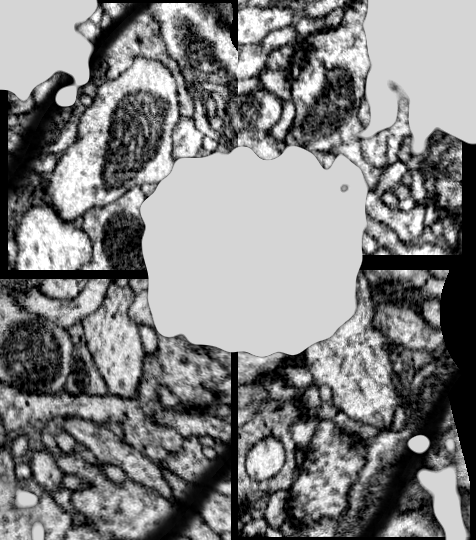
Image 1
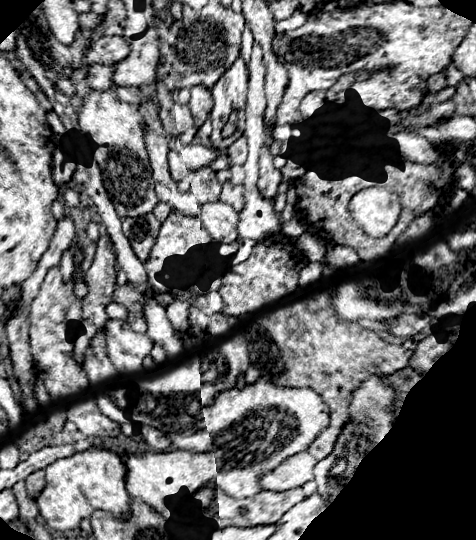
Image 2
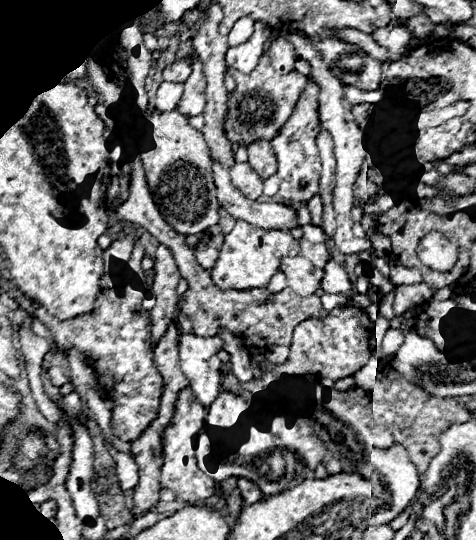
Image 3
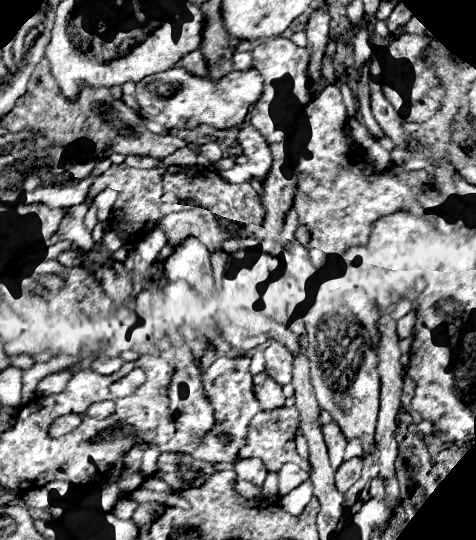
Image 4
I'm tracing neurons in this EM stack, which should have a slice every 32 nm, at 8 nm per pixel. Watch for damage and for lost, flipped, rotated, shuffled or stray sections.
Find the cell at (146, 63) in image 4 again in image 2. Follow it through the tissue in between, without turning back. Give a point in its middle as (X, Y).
(245, 433)

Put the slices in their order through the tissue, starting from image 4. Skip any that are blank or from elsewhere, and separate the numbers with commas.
4, 3, 1, 2

